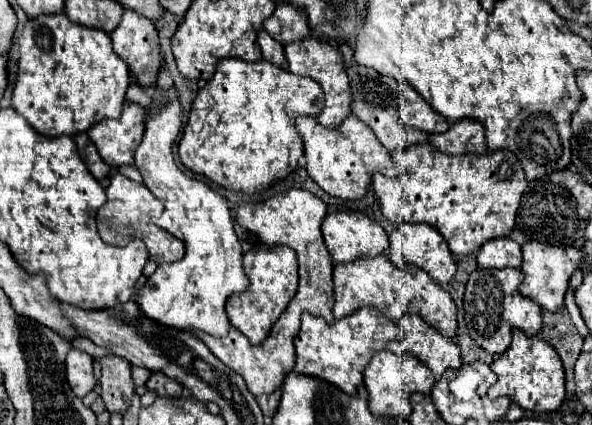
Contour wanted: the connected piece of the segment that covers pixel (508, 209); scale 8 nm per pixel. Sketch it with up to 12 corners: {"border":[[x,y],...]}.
{"border":[[408,149],[376,173],[392,223],[428,223],[452,255],[512,233],[528,187],[514,153]]}

